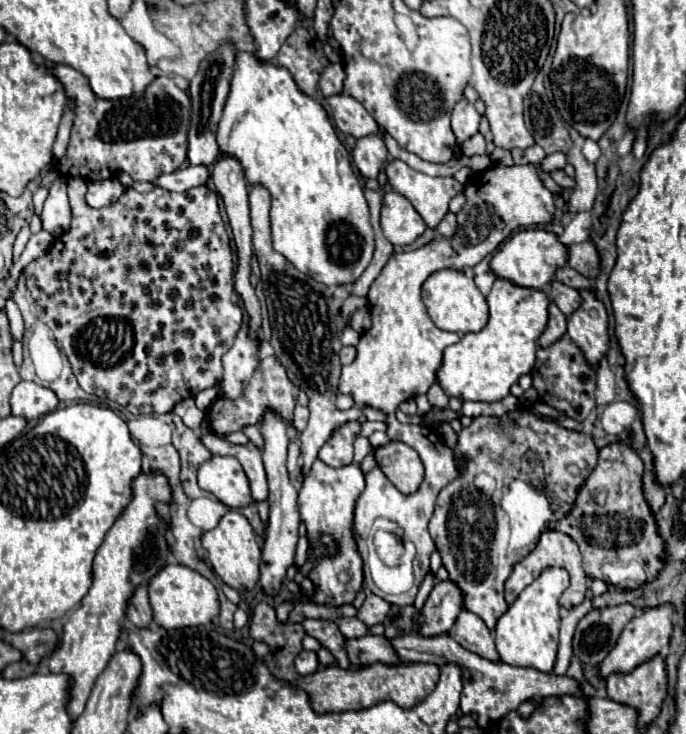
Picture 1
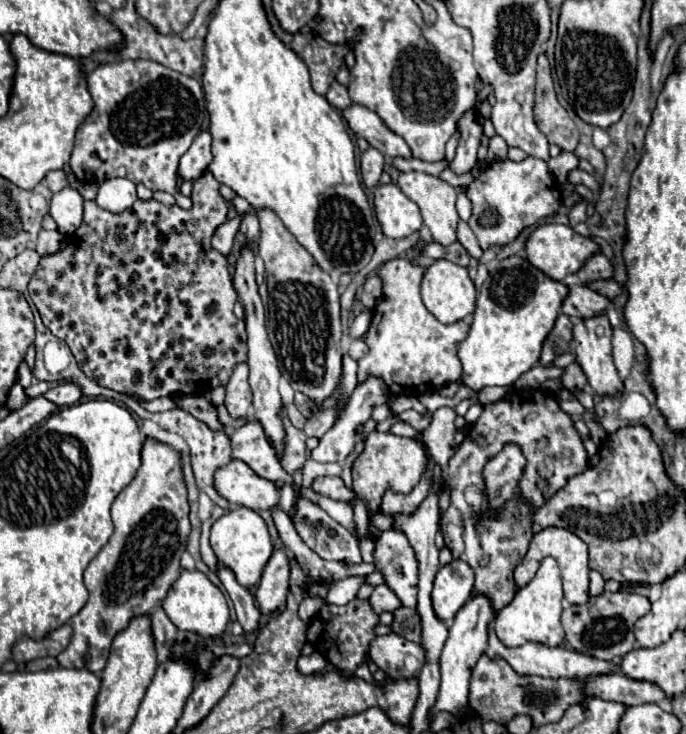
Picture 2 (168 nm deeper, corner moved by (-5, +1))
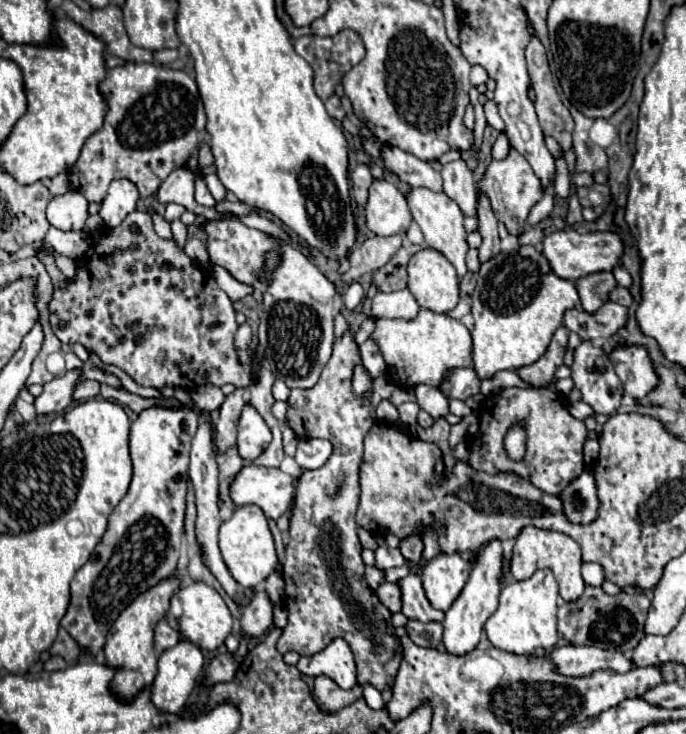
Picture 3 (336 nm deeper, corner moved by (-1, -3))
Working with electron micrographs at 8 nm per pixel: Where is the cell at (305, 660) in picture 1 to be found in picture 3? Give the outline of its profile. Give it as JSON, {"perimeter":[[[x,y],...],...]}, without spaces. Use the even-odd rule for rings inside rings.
{"perimeter":[[[333,640],[325,650],[315,656],[303,656],[297,664],[299,672],[305,676],[329,676],[335,682],[341,682],[347,676],[347,690],[355,686],[355,662],[349,646]]]}

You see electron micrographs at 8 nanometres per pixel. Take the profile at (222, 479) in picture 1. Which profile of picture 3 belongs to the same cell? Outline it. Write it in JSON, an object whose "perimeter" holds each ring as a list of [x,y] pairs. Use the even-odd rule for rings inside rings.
{"perimeter":[[[247,464],[233,478],[233,482],[229,486],[229,496],[231,496],[235,506],[255,504],[263,510],[263,514],[267,518],[277,520],[281,514],[285,514],[289,510],[291,498],[295,494],[295,484],[293,482],[295,482],[295,478],[289,476],[289,474],[283,474],[279,468],[265,468],[265,466],[257,466],[257,464]]]}

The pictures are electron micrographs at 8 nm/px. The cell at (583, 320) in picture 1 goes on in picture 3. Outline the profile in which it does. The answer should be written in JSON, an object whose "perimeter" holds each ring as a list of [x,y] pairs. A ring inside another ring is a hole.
{"perimeter":[[[581,340],[577,346],[571,378],[575,388],[581,390],[583,402],[587,402],[595,414],[615,414],[621,406],[621,380],[605,350],[593,346],[591,340]]]}

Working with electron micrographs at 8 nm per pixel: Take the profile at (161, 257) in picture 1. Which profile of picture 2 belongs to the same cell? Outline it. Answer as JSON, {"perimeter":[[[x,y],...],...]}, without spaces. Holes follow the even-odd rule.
{"perimeter":[[[205,170],[195,182],[193,182],[193,208],[191,210],[181,210],[179,206],[163,206],[157,200],[137,200],[129,210],[121,214],[113,214],[107,210],[97,208],[95,202],[85,202],[85,214],[83,214],[83,224],[79,230],[69,238],[67,246],[57,252],[41,258],[41,264],[35,272],[35,276],[29,282],[29,294],[33,304],[37,306],[43,324],[61,340],[65,340],[79,362],[81,370],[93,378],[97,384],[123,392],[123,394],[139,394],[145,400],[153,400],[159,396],[169,396],[169,394],[207,394],[209,390],[217,386],[225,386],[229,382],[229,376],[233,368],[241,362],[247,362],[247,334],[245,334],[245,322],[239,320],[233,314],[233,306],[237,302],[237,292],[233,288],[229,270],[227,270],[227,258],[221,256],[217,250],[211,248],[211,234],[219,224],[227,220],[227,202],[219,194],[219,182],[213,178],[209,170]]]}

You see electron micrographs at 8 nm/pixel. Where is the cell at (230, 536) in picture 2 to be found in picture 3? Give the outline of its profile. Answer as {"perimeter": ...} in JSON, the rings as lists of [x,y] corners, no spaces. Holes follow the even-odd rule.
{"perimeter":[[[241,506],[235,510],[235,514],[229,520],[221,522],[219,548],[231,576],[243,588],[257,588],[277,568],[277,562],[279,562],[275,554],[273,536],[267,526],[267,518],[257,506]]]}

